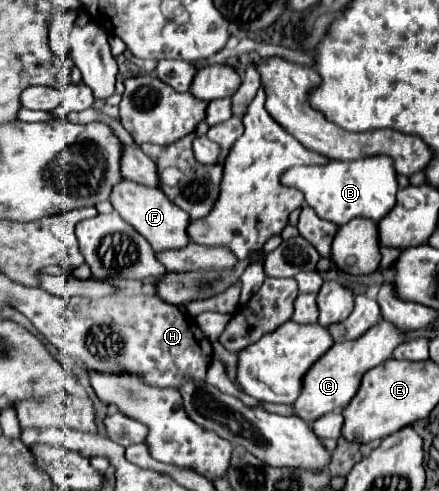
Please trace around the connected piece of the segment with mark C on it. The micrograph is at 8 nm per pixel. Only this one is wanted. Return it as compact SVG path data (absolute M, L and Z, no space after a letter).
M380 321L370 333L364 333L358 341L348 341L348 343L334 343L326 355L322 355L312 369L306 371L302 379L302 391L300 397L294 401L294 413L296 417L304 419L306 423L314 423L318 417L330 413L330 411L342 411L350 399L356 395L362 375L386 361L392 355L392 349L398 347L404 339L404 333L400 333L394 325L388 321Z

